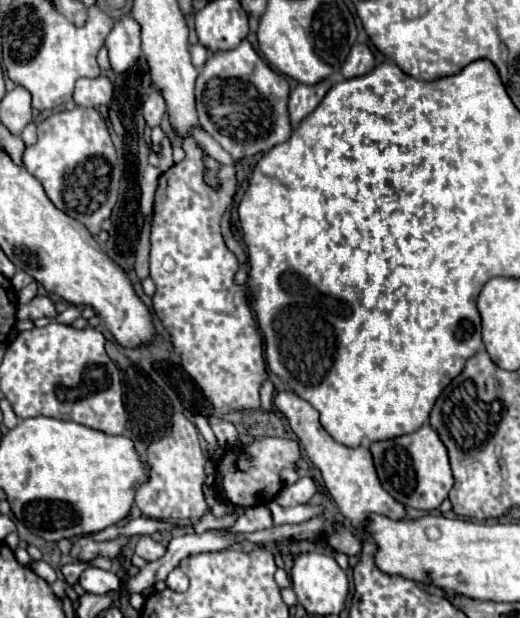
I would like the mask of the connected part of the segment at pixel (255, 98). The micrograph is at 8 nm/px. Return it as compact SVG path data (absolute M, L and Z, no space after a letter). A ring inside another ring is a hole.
M242 40L234 50L214 52L202 66L198 78L196 78L196 110L200 116L200 122L204 130L222 144L224 150L228 150L234 158L244 158L258 152L268 152L276 144L286 142L290 138L290 118L288 118L288 94L290 86L288 82L276 74L250 46L248 40Z

